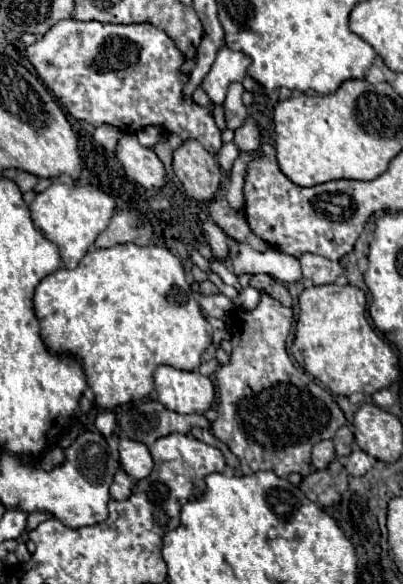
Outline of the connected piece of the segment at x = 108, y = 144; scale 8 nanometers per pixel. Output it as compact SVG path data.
M101 125L101 127L97 127L93 131L93 139L99 145L103 145L109 153L115 149L115 143L119 141L119 137L121 137L121 131L117 127L113 127L113 125Z

